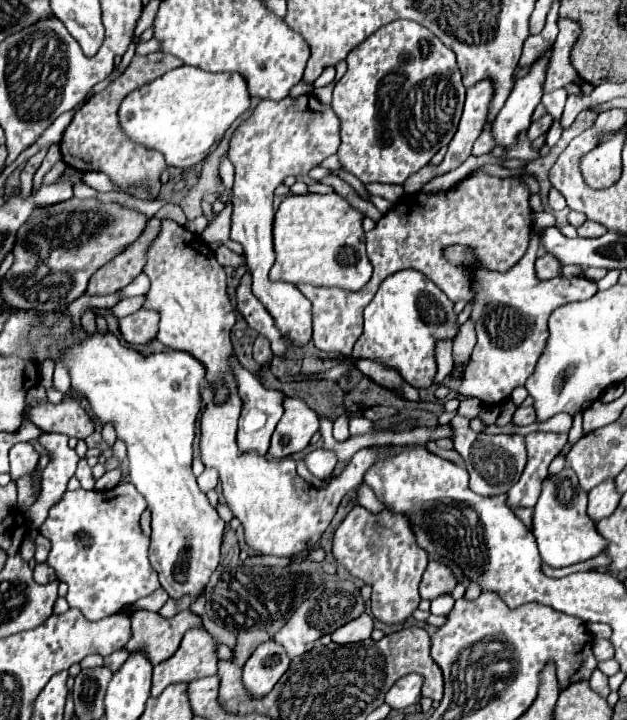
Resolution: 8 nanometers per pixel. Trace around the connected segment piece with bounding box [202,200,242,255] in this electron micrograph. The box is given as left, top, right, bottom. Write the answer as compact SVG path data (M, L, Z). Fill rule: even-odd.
M202 201L202 209L204 217L208 219L208 225L206 229L202 231L202 237L208 245L214 245L214 243L222 243L224 247L228 247L230 251L242 255L242 245L230 241L230 215L232 215L232 205L226 203L226 207L216 215L212 211L212 206L206 201Z

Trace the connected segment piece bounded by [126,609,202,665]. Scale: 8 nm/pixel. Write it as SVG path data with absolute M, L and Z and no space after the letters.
M138 609L130 615L132 621L132 639L126 643L128 651L146 647L152 665L172 657L188 629L202 627L202 617L190 609L176 613L166 619L160 613Z

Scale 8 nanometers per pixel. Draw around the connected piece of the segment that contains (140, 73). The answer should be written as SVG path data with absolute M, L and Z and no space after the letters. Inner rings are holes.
M150 53L150 55L136 55L132 59L132 63L128 65L128 69L114 81L108 83L108 87L96 95L92 95L82 109L74 115L72 123L66 127L64 137L60 141L60 151L62 151L62 159L66 165L78 169L78 171L102 171L110 177L110 181L114 185L118 185L120 191L128 191L132 187L144 187L148 193L156 195L160 191L160 175L166 169L166 161L162 157L162 153L154 153L150 149L142 149L142 145L132 143L118 125L118 107L122 103L122 99L142 87L144 83L164 75L170 69L180 67L182 61L178 61L176 57L170 57L166 53Z

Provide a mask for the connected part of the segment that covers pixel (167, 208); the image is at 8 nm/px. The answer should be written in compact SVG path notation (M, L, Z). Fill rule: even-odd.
M166 203L154 217L156 217L156 219L166 219L166 217L170 217L170 219L174 219L174 221L180 221L182 225L186 223L184 211L182 211L178 205L174 205L174 203Z

